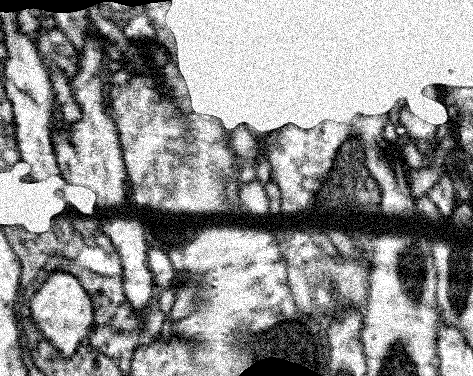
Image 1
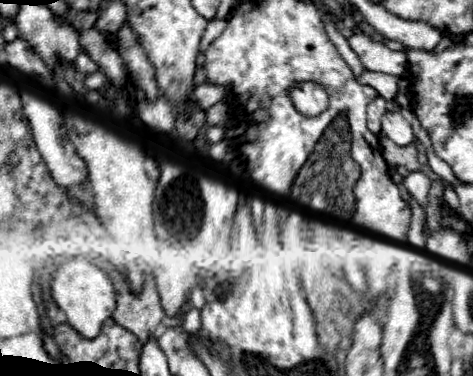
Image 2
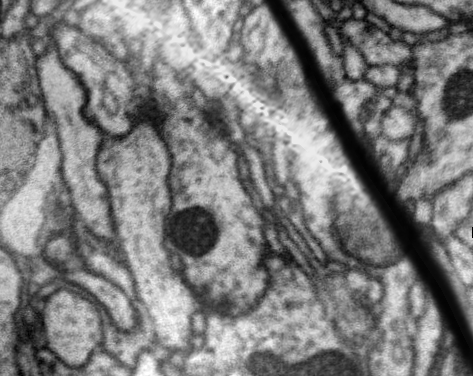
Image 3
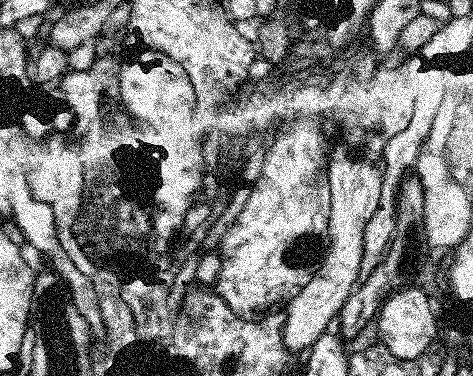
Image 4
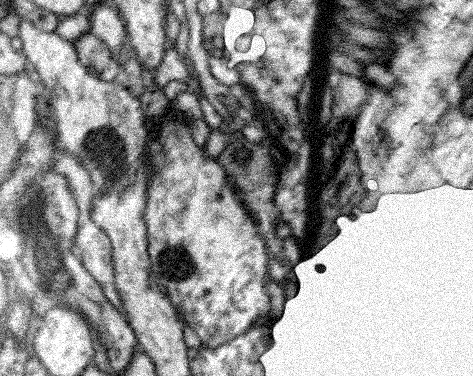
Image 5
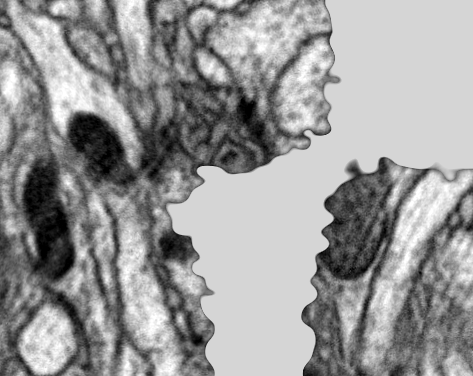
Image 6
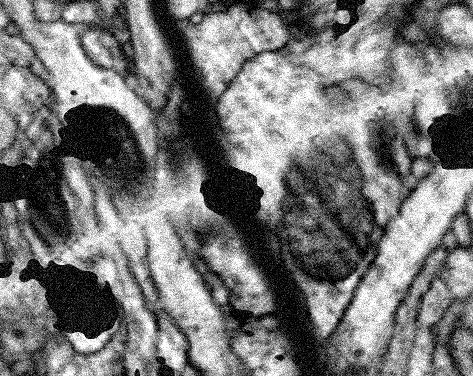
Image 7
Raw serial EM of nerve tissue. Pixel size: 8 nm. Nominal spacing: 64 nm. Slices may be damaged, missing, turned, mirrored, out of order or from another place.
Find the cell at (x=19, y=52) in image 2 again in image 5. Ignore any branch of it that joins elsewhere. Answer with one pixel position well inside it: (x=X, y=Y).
(x=91, y=52)

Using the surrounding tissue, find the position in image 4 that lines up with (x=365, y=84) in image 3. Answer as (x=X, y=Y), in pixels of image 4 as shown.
(x=76, y=72)

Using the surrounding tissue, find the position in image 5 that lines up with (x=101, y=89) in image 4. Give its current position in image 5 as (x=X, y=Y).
(x=346, y=97)

